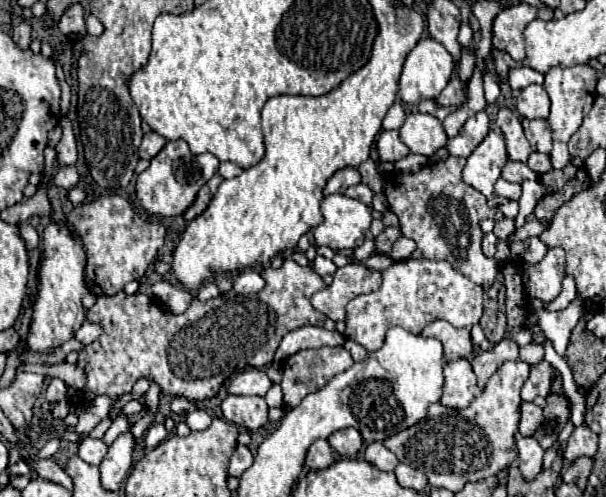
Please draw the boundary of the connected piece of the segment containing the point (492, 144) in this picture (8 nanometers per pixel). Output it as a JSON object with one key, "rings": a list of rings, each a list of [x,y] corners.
{"rings":[[[488,131],[484,141],[472,151],[464,167],[464,181],[478,189],[488,201],[494,197],[494,183],[500,177],[504,163],[508,161],[504,135],[498,131]]]}

